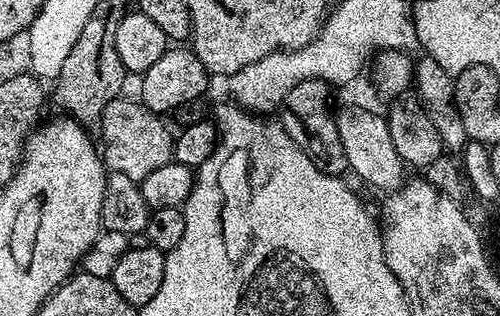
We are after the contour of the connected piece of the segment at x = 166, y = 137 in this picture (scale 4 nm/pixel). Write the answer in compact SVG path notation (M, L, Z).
M140 99L112 100L103 110L99 131L99 144L103 149L105 167L109 172L118 171L127 177L140 182L147 174L154 173L159 167L173 160L174 133L164 124L162 117L150 108L145 107Z

